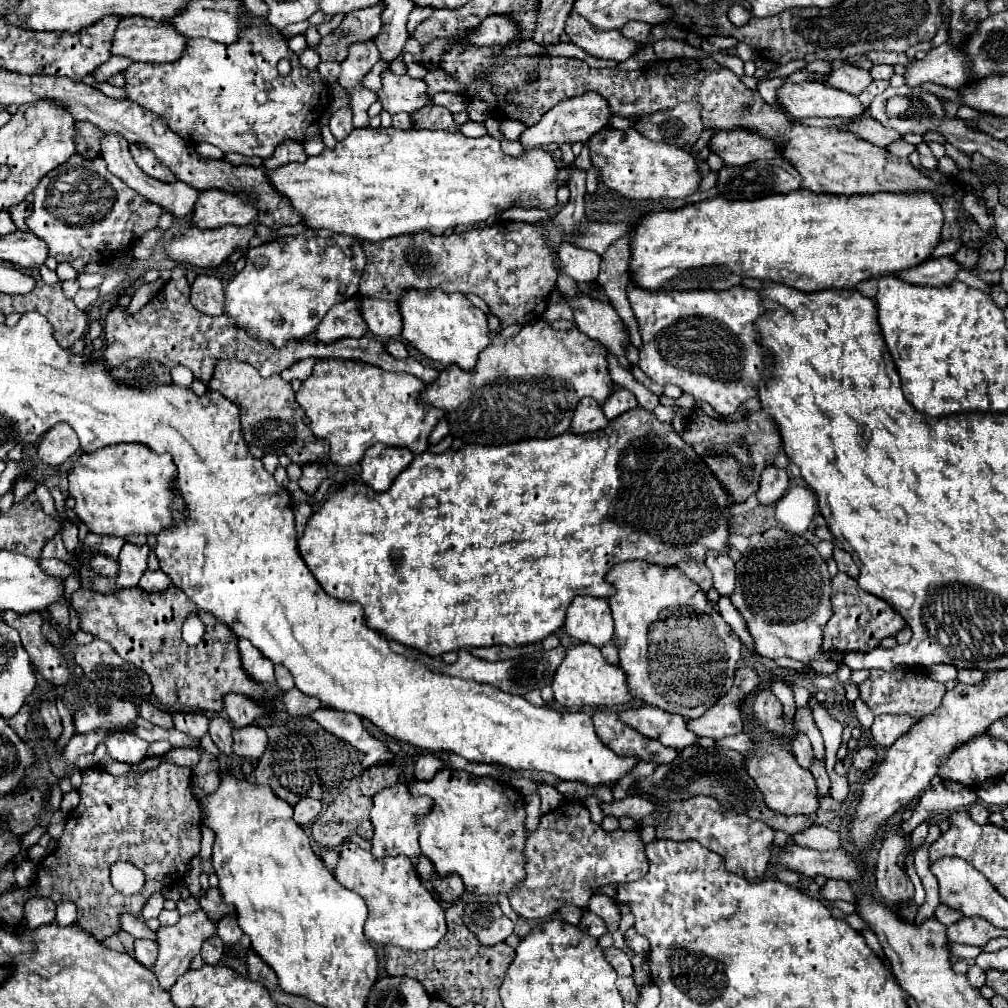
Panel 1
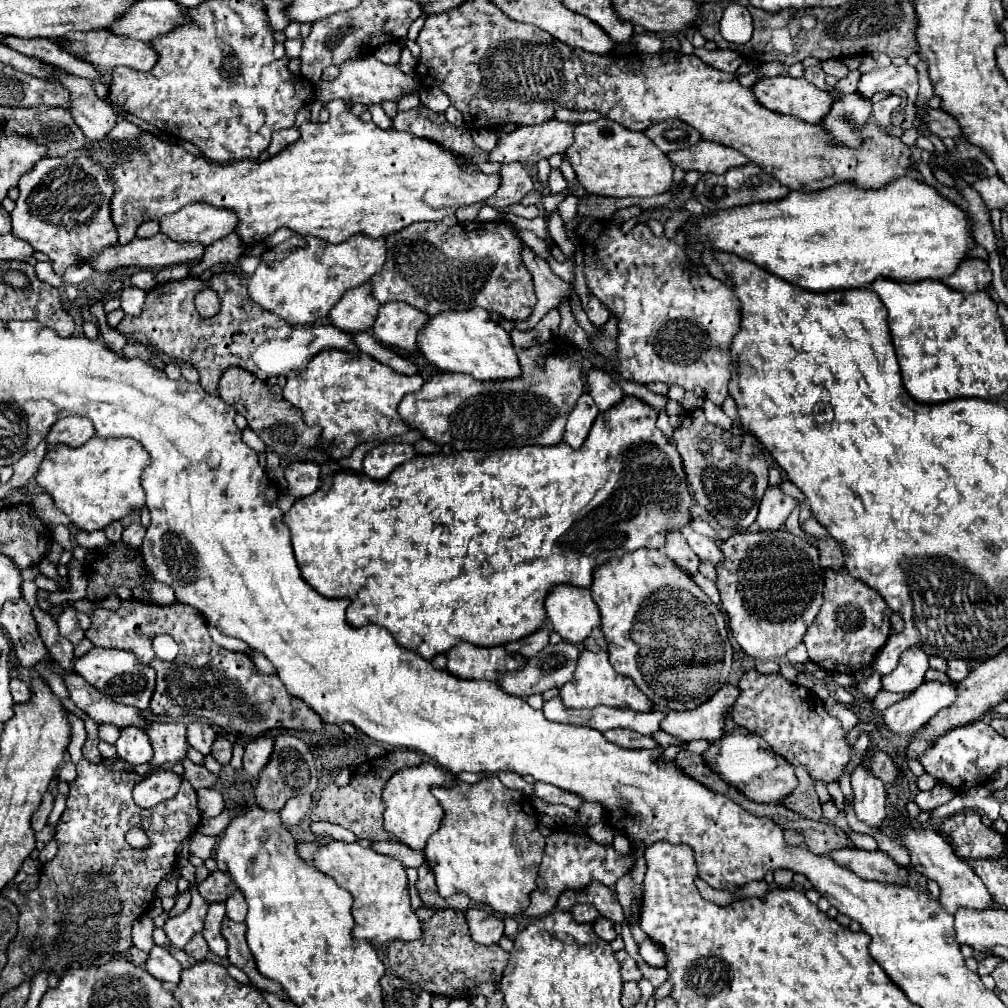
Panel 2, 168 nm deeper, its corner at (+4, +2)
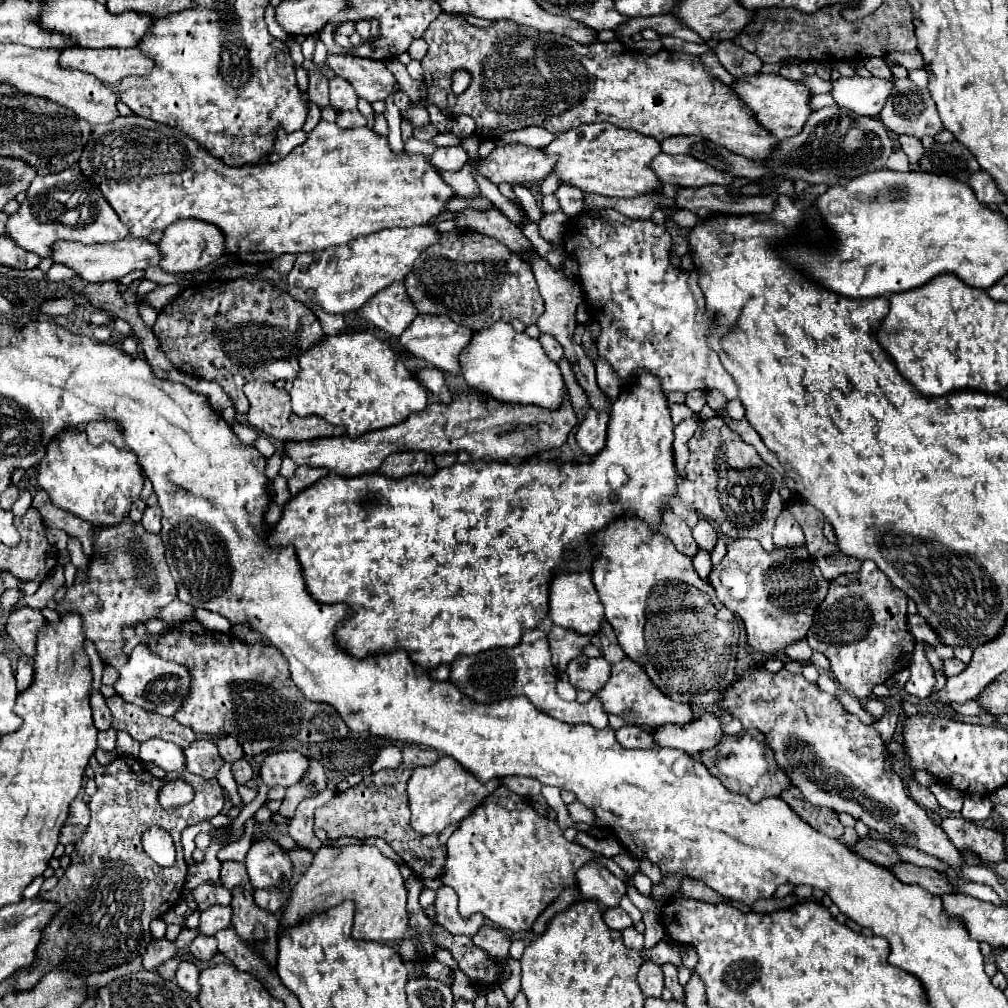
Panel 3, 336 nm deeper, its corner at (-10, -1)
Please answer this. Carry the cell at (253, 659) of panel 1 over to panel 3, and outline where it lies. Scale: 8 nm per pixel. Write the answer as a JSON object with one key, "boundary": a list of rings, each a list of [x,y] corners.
{"boundary":[[[194,609],[194,617],[196,617],[196,621],[200,621],[210,631],[228,633],[228,635],[232,633],[230,621],[226,621],[222,615],[216,615],[216,613],[210,613],[210,611],[204,611],[204,609]]]}

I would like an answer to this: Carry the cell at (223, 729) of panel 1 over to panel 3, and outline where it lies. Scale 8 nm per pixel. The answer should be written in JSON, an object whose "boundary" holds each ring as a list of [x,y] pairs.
{"boundary":[[[240,757],[238,761],[234,761],[232,763],[232,773],[234,773],[234,779],[236,779],[236,783],[238,785],[244,785],[246,781],[250,781],[250,777],[252,777],[252,765],[248,763],[248,759],[246,757]]]}

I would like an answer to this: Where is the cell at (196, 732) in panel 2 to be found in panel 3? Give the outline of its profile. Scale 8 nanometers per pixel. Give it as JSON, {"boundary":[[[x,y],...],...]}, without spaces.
{"boundary":[[[234,735],[218,737],[218,739],[216,739],[216,747],[218,747],[220,757],[222,757],[226,763],[232,763],[234,759],[238,759],[238,757],[244,755],[244,751],[242,751],[242,747],[240,747],[240,743],[236,741]]]}

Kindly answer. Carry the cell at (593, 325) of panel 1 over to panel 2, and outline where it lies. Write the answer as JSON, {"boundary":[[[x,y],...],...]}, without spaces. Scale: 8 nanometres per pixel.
{"boundary":[[[522,242],[520,250],[522,250],[520,252],[522,262],[528,268],[528,272],[532,274],[534,290],[536,290],[536,296],[538,296],[538,304],[536,304],[532,316],[528,320],[524,320],[524,322],[516,322],[518,330],[528,330],[528,328],[536,326],[542,320],[542,316],[546,316],[552,308],[558,308],[562,298],[570,296],[570,284],[560,280],[550,270],[548,262],[542,260],[538,254],[534,254],[532,248],[528,248],[524,242]]]}

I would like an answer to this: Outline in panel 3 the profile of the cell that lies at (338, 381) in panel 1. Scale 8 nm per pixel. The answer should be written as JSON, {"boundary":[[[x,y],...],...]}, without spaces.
{"boundary":[[[342,333],[334,337],[326,337],[322,343],[314,345],[310,351],[300,355],[300,373],[294,379],[292,387],[292,409],[296,415],[320,415],[332,425],[340,425],[346,429],[348,437],[364,435],[366,431],[376,431],[382,427],[390,427],[402,423],[416,405],[428,405],[428,393],[420,381],[412,377],[412,373],[404,367],[398,355],[380,339],[370,333]]]}

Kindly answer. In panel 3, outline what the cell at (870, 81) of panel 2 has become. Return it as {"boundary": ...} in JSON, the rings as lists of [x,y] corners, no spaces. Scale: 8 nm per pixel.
{"boundary":[[[840,77],[834,81],[832,97],[838,107],[846,107],[848,111],[860,115],[878,115],[886,105],[886,99],[894,91],[894,77],[880,79],[880,77]]]}

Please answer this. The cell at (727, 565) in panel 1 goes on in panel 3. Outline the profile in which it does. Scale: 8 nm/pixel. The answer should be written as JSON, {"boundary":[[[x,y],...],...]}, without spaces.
{"boundary":[[[700,519],[700,523],[692,529],[692,537],[696,539],[698,547],[704,549],[704,551],[712,551],[714,545],[716,545],[716,541],[718,541],[716,529],[708,521],[704,521],[704,519]]]}

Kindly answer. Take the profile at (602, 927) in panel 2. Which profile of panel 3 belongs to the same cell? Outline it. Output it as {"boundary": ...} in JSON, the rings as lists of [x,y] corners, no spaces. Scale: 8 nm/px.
{"boundary":[[[628,927],[628,929],[624,929],[624,931],[622,931],[622,941],[624,941],[624,945],[626,945],[626,947],[636,949],[636,951],[644,947],[644,937],[642,937],[640,933],[636,933],[632,927]]]}

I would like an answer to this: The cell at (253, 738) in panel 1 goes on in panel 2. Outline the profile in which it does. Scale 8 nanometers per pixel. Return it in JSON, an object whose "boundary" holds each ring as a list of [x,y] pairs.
{"boundary":[[[260,736],[246,744],[244,748],[244,770],[250,778],[256,778],[260,770],[264,770],[264,764],[268,764],[268,756],[272,754],[274,738]]]}

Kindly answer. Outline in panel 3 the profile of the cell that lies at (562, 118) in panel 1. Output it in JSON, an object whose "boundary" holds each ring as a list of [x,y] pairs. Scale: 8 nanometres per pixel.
{"boundary":[[[522,143],[496,147],[482,159],[478,171],[492,183],[536,183],[546,179],[556,165],[556,155],[548,155],[542,147],[528,147]]]}

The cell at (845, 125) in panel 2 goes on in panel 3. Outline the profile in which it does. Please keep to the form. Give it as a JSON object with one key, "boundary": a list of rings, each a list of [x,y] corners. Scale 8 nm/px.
{"boundary":[[[822,107],[810,115],[806,127],[800,135],[784,139],[776,147],[776,155],[764,161],[750,161],[738,157],[716,143],[710,143],[702,137],[680,135],[680,137],[666,137],[662,143],[662,151],[670,155],[694,155],[696,159],[710,163],[722,171],[730,171],[734,177],[762,177],[762,175],[780,175],[790,181],[806,181],[810,185],[836,185],[846,183],[856,175],[870,173],[882,169],[888,155],[894,151],[894,143],[888,135],[888,129],[880,123],[878,117],[862,117],[854,115],[854,111],[846,111],[844,107]]]}

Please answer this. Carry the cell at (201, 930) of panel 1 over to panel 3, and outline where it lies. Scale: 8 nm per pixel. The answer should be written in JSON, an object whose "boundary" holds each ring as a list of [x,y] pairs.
{"boundary":[[[212,905],[208,907],[206,911],[200,913],[200,925],[198,925],[198,931],[202,935],[216,935],[218,931],[226,929],[230,925],[230,915],[232,915],[232,909],[230,907],[224,907],[224,905]]]}

